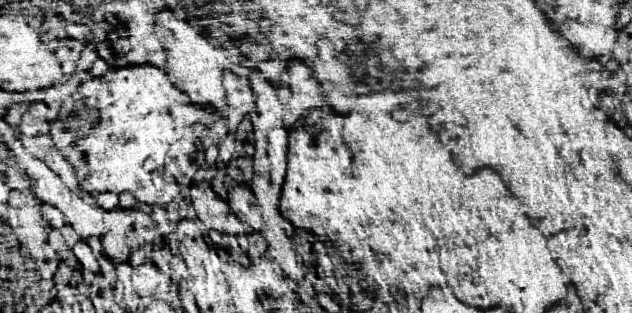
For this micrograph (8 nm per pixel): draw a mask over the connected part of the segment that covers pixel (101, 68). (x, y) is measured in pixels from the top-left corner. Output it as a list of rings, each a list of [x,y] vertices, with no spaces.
[[[91,43],[88,46],[93,46],[93,48],[95,48],[95,52],[97,52],[97,60],[95,60],[95,62],[92,62],[92,67],[90,69],[92,76],[101,77],[105,76],[105,74],[107,74],[109,70],[117,70],[117,68],[109,68],[109,66],[107,66],[107,62],[105,62],[105,60],[103,60],[103,58],[99,56],[99,50],[97,50],[95,43]]]

